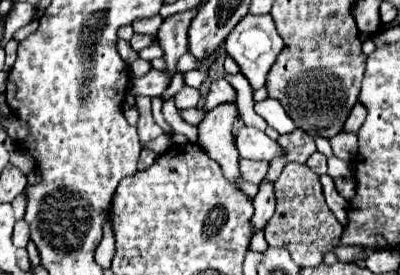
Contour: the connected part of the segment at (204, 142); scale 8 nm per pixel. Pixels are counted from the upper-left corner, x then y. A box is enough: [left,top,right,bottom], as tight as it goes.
[198,101,240,183]

